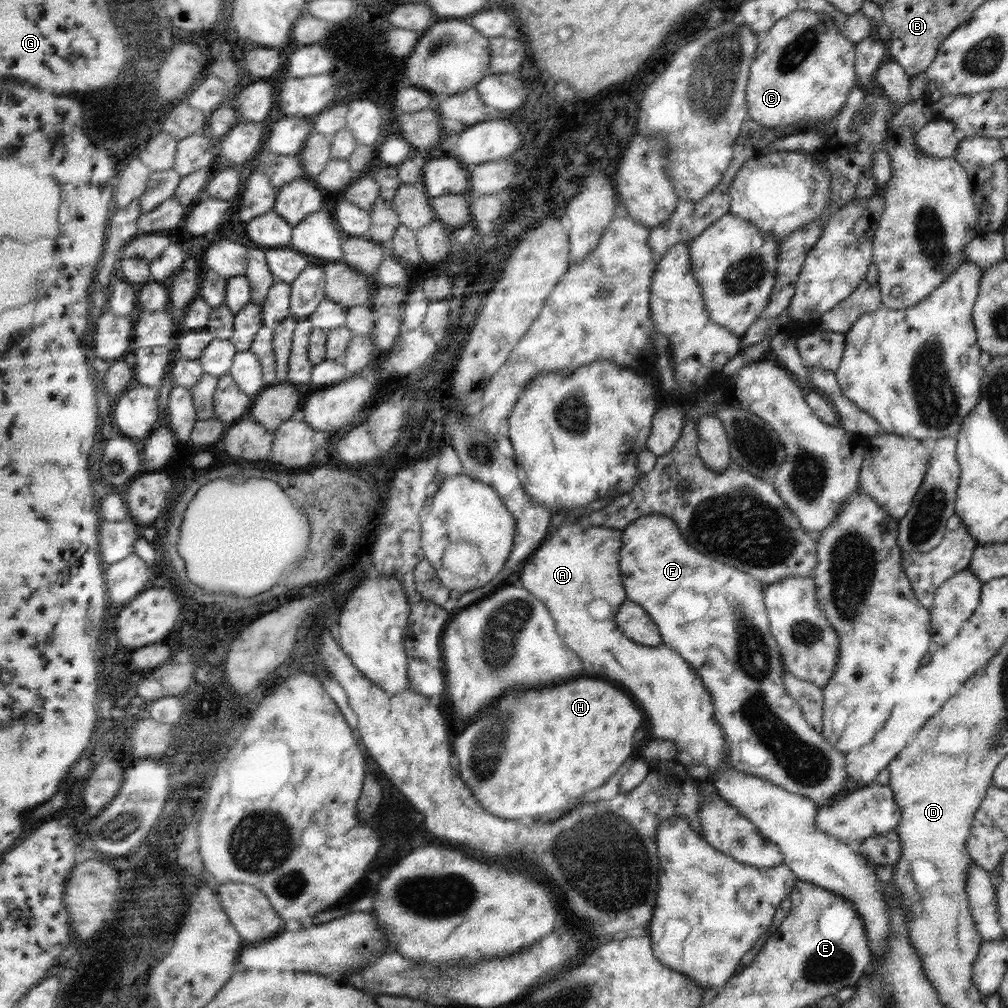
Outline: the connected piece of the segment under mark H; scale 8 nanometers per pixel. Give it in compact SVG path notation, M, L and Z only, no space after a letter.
M581 675L552 688L512 690L488 706L488 710L482 710L480 718L471 721L451 746L458 758L460 778L484 810L504 820L536 820L538 816L566 810L574 802L580 804L585 792L601 787L622 770L635 755L632 736L642 724L644 710L614 686L618 685Z

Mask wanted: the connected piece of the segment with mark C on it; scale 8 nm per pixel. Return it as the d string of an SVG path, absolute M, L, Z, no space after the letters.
M795 10L772 28L758 34L758 46L750 68L750 82L746 88L748 115L765 128L795 126L799 131L812 130L803 120L830 122L846 105L850 91L858 86L855 72L855 43L850 42L824 12Z

